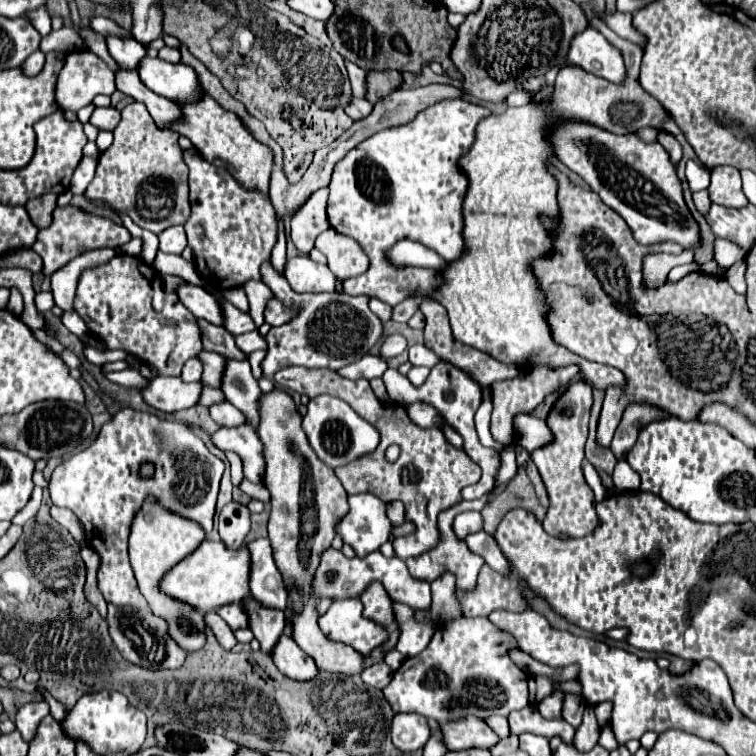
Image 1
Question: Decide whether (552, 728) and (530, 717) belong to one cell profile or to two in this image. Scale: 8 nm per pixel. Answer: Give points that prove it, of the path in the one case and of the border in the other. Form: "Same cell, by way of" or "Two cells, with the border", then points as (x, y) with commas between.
Same cell, by way of (541, 728)

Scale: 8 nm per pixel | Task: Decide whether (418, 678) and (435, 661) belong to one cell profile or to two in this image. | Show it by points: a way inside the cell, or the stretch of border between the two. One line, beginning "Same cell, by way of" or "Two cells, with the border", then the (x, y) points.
Same cell, by way of (418, 675)

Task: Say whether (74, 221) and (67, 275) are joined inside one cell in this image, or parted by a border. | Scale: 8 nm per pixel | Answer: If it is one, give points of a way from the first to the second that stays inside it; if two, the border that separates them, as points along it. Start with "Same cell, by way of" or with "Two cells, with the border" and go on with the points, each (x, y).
Two cells, with the border (50, 277), (57, 269), (71, 262), (75, 257), (91, 252), (93, 249), (111, 248), (117, 251)

